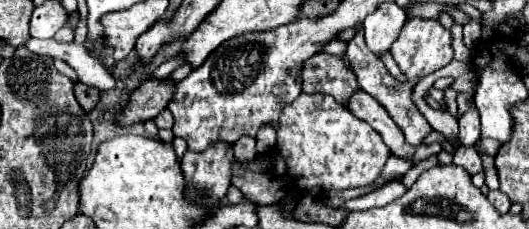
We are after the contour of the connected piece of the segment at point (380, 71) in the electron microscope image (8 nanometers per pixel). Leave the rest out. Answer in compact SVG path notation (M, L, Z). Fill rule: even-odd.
M356 23L356 35L354 35L352 41L348 41L346 51L348 51L348 57L350 57L352 71L354 71L356 79L358 79L358 85L360 85L368 95L372 95L372 97L390 113L390 117L396 121L396 125L400 125L400 129L404 131L404 137L406 137L408 143L420 145L422 139L424 139L432 129L430 129L428 121L422 117L422 113L418 111L418 107L414 105L414 101L412 101L412 97L410 97L410 95L412 95L412 87L418 83L418 79L416 79L416 81L404 81L404 83L400 83L400 81L396 81L394 77L390 77L390 73L386 71L386 67L384 67L384 63L380 61L380 57L374 55L374 53L366 47L362 23Z

